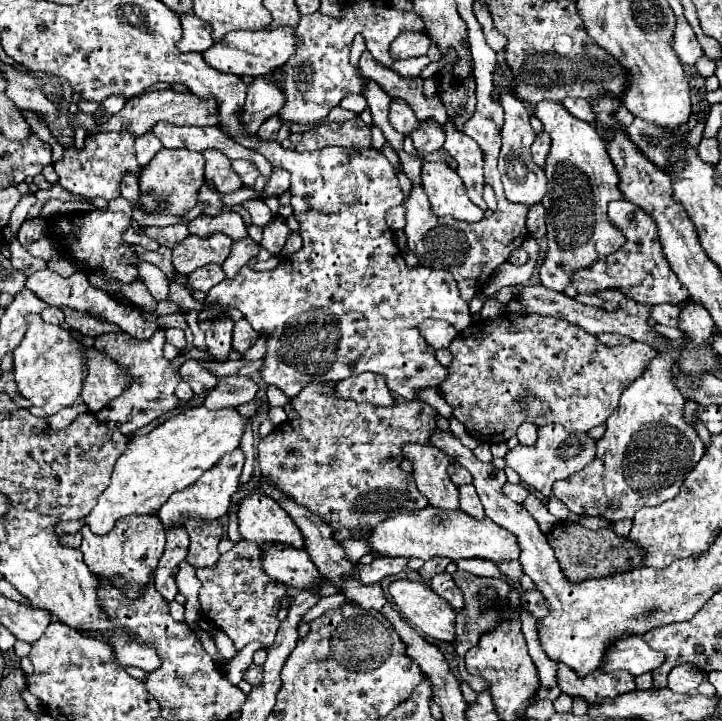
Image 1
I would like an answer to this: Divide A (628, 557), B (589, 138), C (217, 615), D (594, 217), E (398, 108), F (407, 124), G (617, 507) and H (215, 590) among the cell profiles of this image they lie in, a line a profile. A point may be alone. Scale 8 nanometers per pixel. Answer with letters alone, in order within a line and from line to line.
A
B D
C H
E F
G

